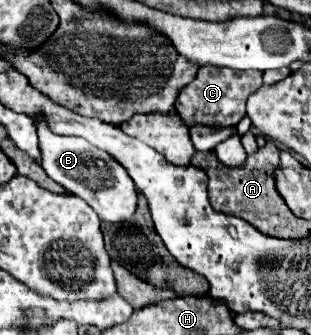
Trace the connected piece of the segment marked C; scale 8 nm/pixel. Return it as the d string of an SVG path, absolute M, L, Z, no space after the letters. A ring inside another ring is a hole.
M204 66L196 78L180 92L176 100L176 112L188 128L202 124L222 128L226 124L238 124L246 116L246 98L262 86L262 72L234 72L230 68Z

